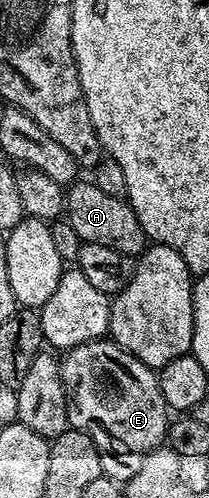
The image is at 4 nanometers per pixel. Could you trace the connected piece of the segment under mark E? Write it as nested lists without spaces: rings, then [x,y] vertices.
[[[110,340],[86,342],[66,351],[62,355],[59,371],[67,397],[67,421],[70,429],[85,432],[89,440],[99,449],[103,473],[108,478],[126,480],[132,478],[141,468],[143,458],[152,450],[164,445],[169,425],[169,407],[161,396],[156,371],[143,362],[138,362],[129,352],[125,352]]]

